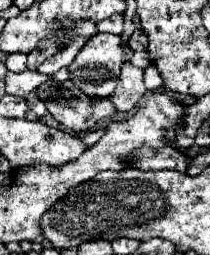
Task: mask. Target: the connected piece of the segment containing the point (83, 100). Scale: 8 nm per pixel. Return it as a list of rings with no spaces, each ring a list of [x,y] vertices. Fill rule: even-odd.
[[[44,83],[36,89],[40,101],[44,101],[50,115],[66,129],[74,133],[92,131],[96,121],[116,115],[114,105],[110,99],[96,99],[90,101],[82,91],[76,87],[68,89],[66,83]]]

